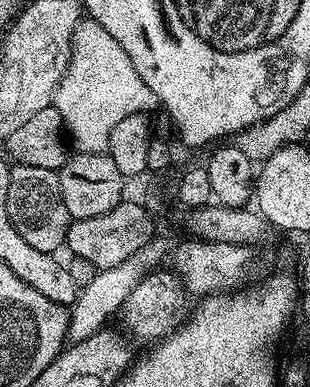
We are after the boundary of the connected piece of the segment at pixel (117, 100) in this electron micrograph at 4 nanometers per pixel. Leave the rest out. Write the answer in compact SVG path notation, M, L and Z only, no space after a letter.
M85 17L73 30L71 57L53 95L53 106L59 109L68 138L78 152L105 153L109 150L111 129L115 129L123 117L152 112L158 101L151 89L147 89L147 81L135 73L135 65L131 65L131 57L123 53L123 45L119 45L103 25Z

